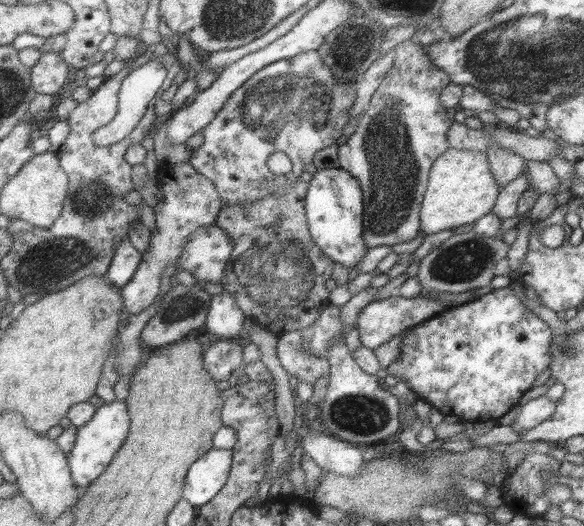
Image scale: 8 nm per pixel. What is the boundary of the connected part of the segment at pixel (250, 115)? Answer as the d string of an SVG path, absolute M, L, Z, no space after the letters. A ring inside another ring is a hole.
M315 50L300 52L296 56L280 59L266 65L235 89L226 103L216 112L212 121L203 127L203 143L191 150L188 163L214 184L222 207L250 206L264 197L279 198L292 183L300 179L306 163L311 163L316 151L335 143L349 120L348 109L356 97L356 82L341 84L320 61ZM275 151L284 152L291 161L291 170L272 175L266 168L266 159Z

